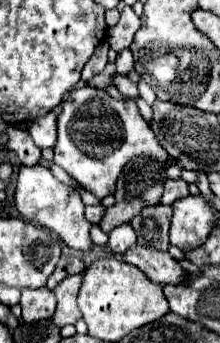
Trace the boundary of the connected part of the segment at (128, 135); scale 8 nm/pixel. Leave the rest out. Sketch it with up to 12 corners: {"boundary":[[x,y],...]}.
{"boundary":[[72,90],[52,162],[98,198],[168,158],[134,100]]}

